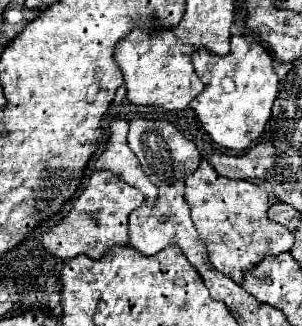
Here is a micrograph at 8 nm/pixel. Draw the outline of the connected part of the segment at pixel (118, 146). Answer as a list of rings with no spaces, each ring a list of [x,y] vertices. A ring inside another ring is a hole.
[[[121,118],[111,120],[109,138],[107,138],[105,150],[95,160],[95,168],[111,170],[129,186],[139,188],[145,194],[147,204],[153,204],[153,200],[157,198],[157,186],[153,182],[149,182],[145,172],[141,170],[137,156],[127,146],[127,128],[129,128],[127,120],[121,120]]]

